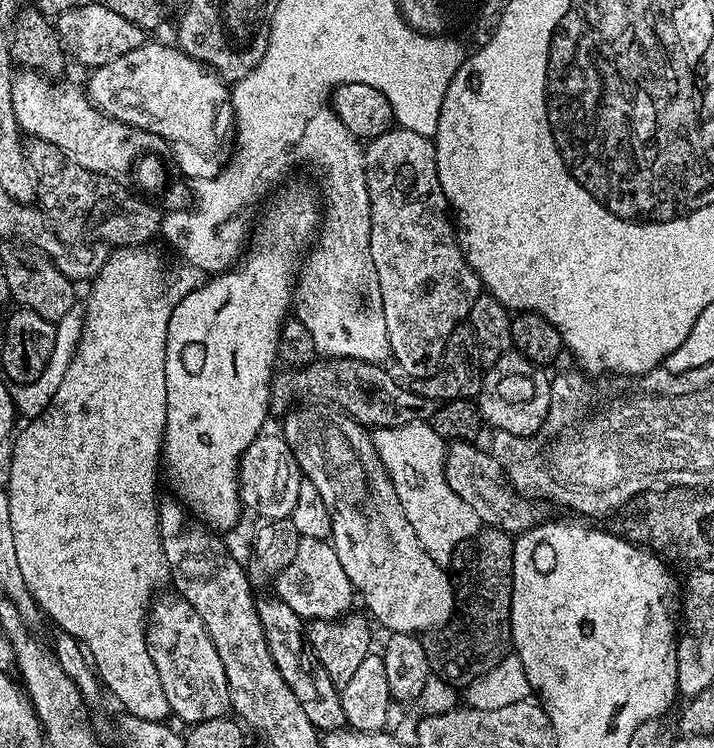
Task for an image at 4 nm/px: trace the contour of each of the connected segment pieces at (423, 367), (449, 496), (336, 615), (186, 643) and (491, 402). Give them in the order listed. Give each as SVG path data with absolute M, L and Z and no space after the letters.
M394 126L386 134L367 141L362 163L364 187L370 198L370 258L374 262L376 284L380 288L391 359L396 360L397 366L408 378L428 376L440 367L450 334L467 321L470 306L474 306L482 294L482 285L460 249L448 199L442 190L442 182L438 182L435 143L413 130Z
M431 423L407 424L401 428L377 428L374 432L376 449L386 466L388 476L392 479L394 490L398 494L398 502L402 502L402 510L414 526L414 534L418 534L418 542L442 566L451 565L454 550L466 538L470 538L474 533L480 531L482 525L478 514L458 494L450 488L450 482L446 480L444 473L444 453L446 451L445 440L437 434Z
M300 537L298 554L294 554L294 562L290 562L290 566L286 566L286 570L282 570L274 577L274 592L282 602L286 602L286 606L290 606L290 610L294 610L294 614L298 614L300 619L305 622L338 620L341 616L353 611L354 589L352 583L350 578L346 578L346 570L342 570L342 562L338 562L338 554L328 540Z
M175 594L158 600L147 613L146 635L150 658L158 670L162 690L166 690L171 715L185 720L188 726L227 717L232 703L226 670L222 670L222 658L218 658L218 650L214 650L214 642L210 642L206 626L202 626L202 618L198 618L198 610Z
M511 351L502 354L496 364L484 372L480 387L478 407L481 421L489 424L489 429L515 436L533 436L540 429L550 410L549 373L541 365L530 362L521 352Z

